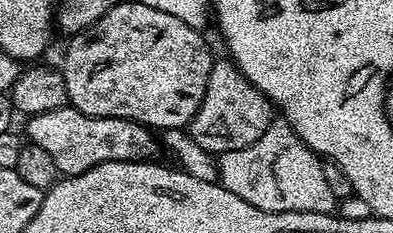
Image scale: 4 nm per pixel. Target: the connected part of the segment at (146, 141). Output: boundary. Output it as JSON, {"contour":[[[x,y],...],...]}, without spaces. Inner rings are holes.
{"contour":[[[72,107],[48,110],[25,121],[29,143],[48,150],[56,170],[63,177],[84,174],[92,166],[104,162],[128,162],[129,160],[153,161],[160,151],[160,140],[144,124],[137,124],[124,118],[89,116]],[[156,136],[156,137],[154,137]]]}

